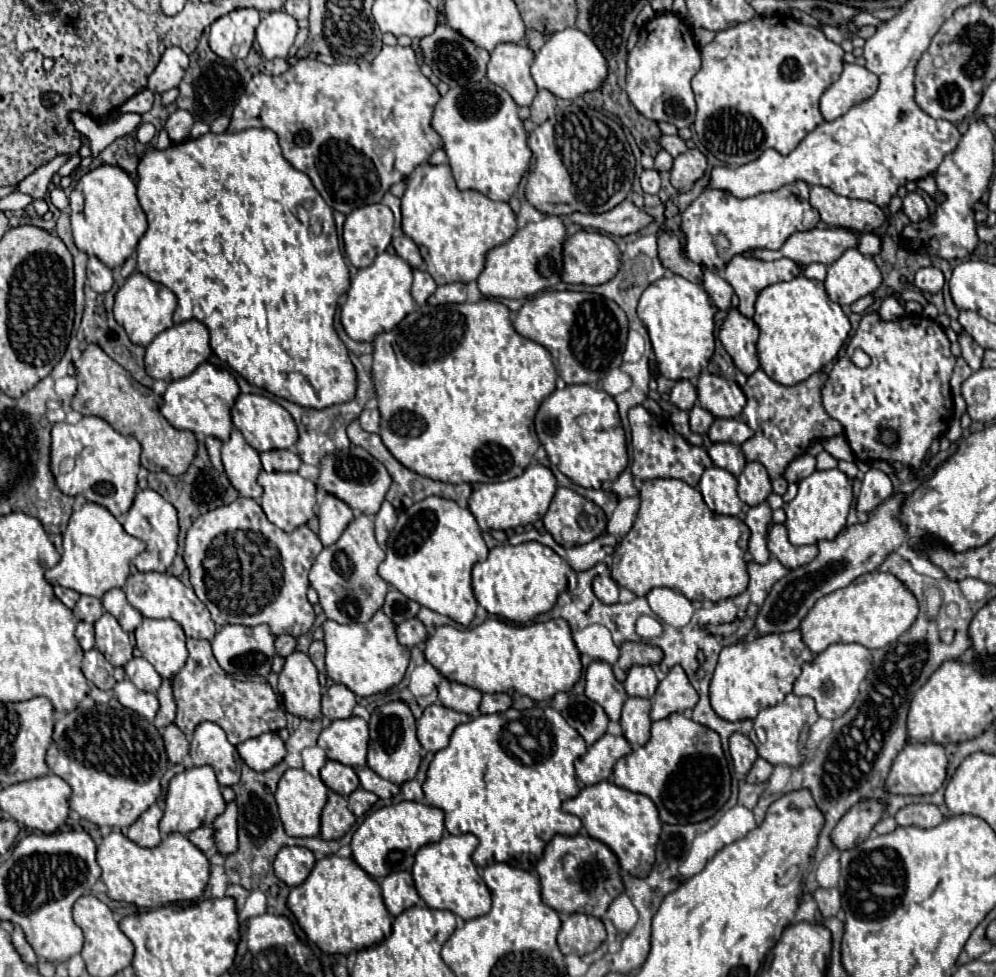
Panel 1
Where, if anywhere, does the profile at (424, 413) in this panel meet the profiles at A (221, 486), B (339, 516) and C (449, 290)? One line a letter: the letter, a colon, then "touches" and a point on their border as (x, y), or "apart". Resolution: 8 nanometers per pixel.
A: apart
B: apart
C: touches (446, 303)

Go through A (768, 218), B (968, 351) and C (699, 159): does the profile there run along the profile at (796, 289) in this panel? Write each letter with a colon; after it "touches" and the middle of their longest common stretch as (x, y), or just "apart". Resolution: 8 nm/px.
A: apart
B: apart
C: apart

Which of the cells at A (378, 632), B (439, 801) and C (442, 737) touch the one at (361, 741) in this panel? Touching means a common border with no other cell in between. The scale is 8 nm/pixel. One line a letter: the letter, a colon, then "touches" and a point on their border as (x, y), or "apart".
A: apart
B: apart
C: apart

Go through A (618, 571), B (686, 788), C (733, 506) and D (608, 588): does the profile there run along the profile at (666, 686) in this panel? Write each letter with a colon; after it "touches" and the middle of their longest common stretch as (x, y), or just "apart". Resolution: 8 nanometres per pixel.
A: apart
B: touches (668, 716)
C: apart
D: apart

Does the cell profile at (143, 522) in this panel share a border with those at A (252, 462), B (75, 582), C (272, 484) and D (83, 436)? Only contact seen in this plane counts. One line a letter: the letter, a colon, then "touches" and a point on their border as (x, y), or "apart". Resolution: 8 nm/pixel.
A: apart
B: touches (136, 538)
C: apart
D: touches (131, 506)

